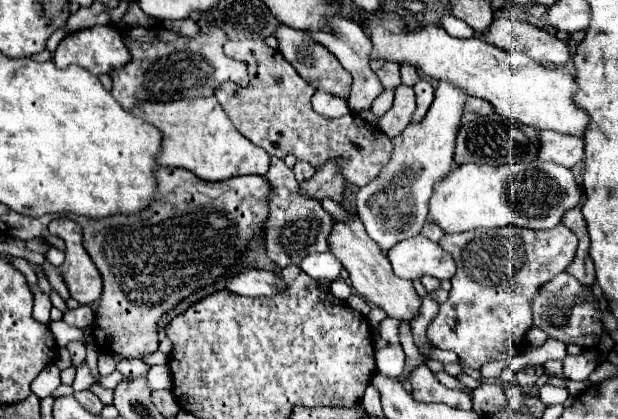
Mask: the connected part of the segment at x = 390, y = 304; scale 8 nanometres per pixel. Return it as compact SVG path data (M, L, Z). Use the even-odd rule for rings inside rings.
M348 212L346 222L340 222L340 220L334 218L334 226L332 226L332 234L328 238L328 244L330 244L330 252L348 270L352 286L356 288L356 292L360 296L364 296L366 300L370 300L372 304L382 308L390 318L412 320L418 314L420 298L418 298L412 282L404 280L404 278L398 278L392 272L392 264L386 260L386 256L378 248L378 244L370 240L370 236L366 234L364 224L362 224L362 220L358 218L356 212Z

